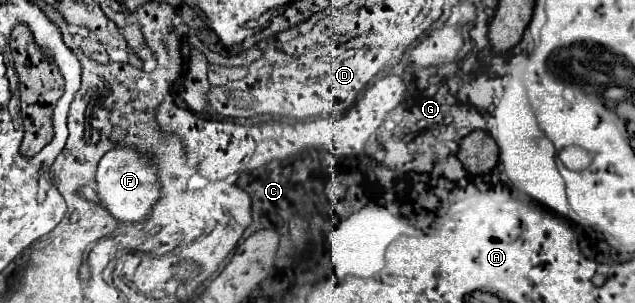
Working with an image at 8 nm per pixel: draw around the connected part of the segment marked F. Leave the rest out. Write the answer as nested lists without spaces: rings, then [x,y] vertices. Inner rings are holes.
[[[119,148],[107,152],[97,168],[95,174],[95,190],[105,204],[105,208],[123,222],[143,222],[149,214],[151,206],[159,200],[159,184],[155,176],[155,166],[151,158],[139,156],[133,148]]]

